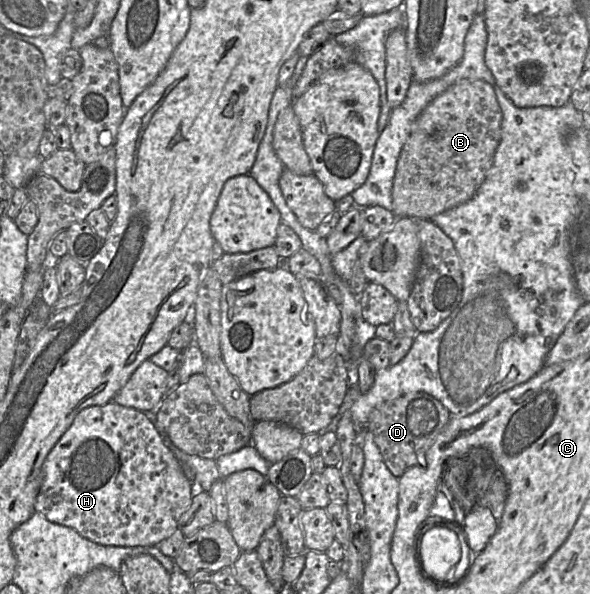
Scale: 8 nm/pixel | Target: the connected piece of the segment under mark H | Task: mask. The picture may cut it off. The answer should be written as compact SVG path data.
M111 401L104 405L91 406L81 410L68 430L51 449L42 466L42 482L34 507L35 512L41 513L50 522L70 527L84 538L100 545L120 547L158 546L178 528L181 516L190 508L193 501L192 486L193 483L186 477L182 464L166 446L157 426L148 419L146 414Z

